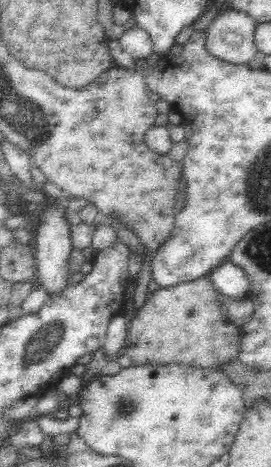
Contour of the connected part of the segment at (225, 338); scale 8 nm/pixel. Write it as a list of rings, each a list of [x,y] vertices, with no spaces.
[[[206,275],[148,293],[137,315],[130,318],[126,338],[122,352],[136,364],[182,363],[213,369],[238,358],[242,331],[224,317],[222,295]]]

